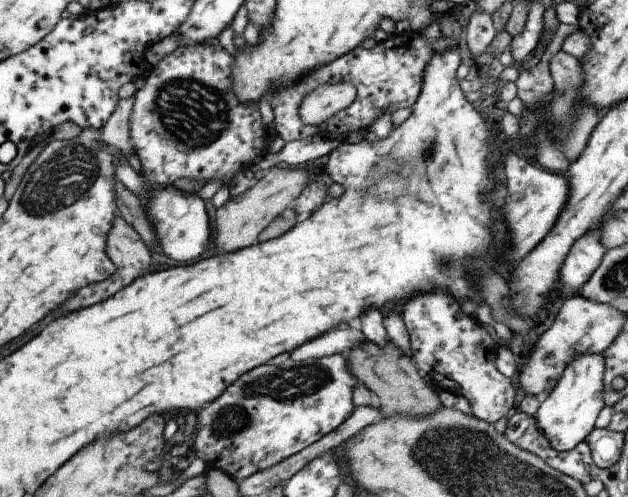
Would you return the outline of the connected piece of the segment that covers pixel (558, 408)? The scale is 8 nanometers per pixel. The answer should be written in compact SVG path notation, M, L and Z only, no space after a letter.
M601 354L578 356L566 366L556 388L541 399L533 418L538 430L548 438L550 448L554 448L556 452L572 450L577 444L584 442L595 429L594 422L605 406L604 372L606 366Z

